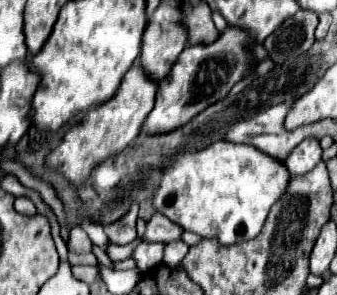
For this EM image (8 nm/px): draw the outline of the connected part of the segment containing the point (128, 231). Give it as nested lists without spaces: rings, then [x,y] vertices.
[[[130,208],[130,212],[120,218],[118,222],[106,226],[106,234],[112,244],[128,244],[136,238],[136,220],[138,220],[138,208]]]

